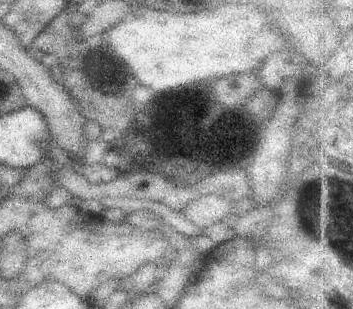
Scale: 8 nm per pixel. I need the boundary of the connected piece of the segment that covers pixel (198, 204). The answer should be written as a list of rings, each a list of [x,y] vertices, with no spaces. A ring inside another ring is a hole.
[[[202,195],[184,207],[181,212],[186,219],[192,221],[198,228],[206,229],[218,223],[226,213],[230,213],[234,203],[217,195]]]

